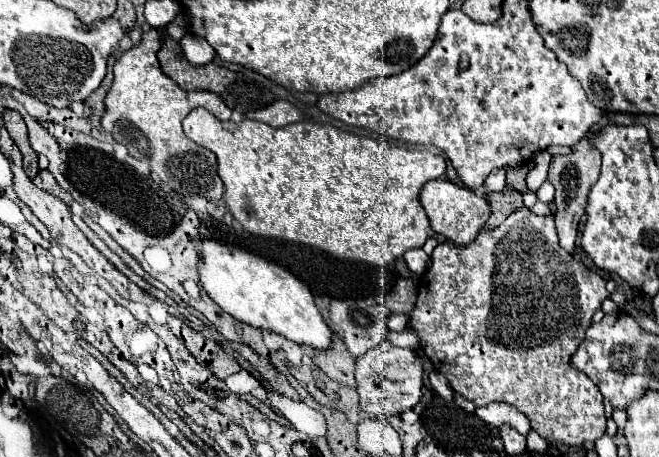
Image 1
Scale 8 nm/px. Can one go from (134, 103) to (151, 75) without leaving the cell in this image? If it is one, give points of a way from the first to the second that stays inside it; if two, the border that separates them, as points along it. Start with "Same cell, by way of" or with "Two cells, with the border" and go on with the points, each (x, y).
Same cell, by way of (134, 93), (145, 86)

